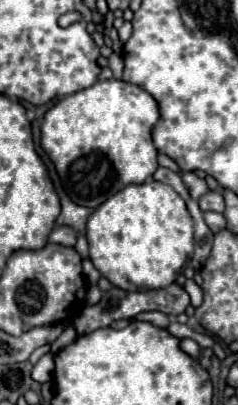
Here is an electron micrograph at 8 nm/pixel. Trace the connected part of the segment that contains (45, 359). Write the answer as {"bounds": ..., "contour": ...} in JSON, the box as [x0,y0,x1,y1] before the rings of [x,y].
{"bounds":[31,353,53,385],"contour":[[[45,353],[45,355],[39,359],[39,363],[33,367],[31,377],[33,377],[33,381],[37,381],[37,383],[41,383],[41,385],[47,383],[47,381],[51,381],[51,377],[53,377],[53,355]]]}

